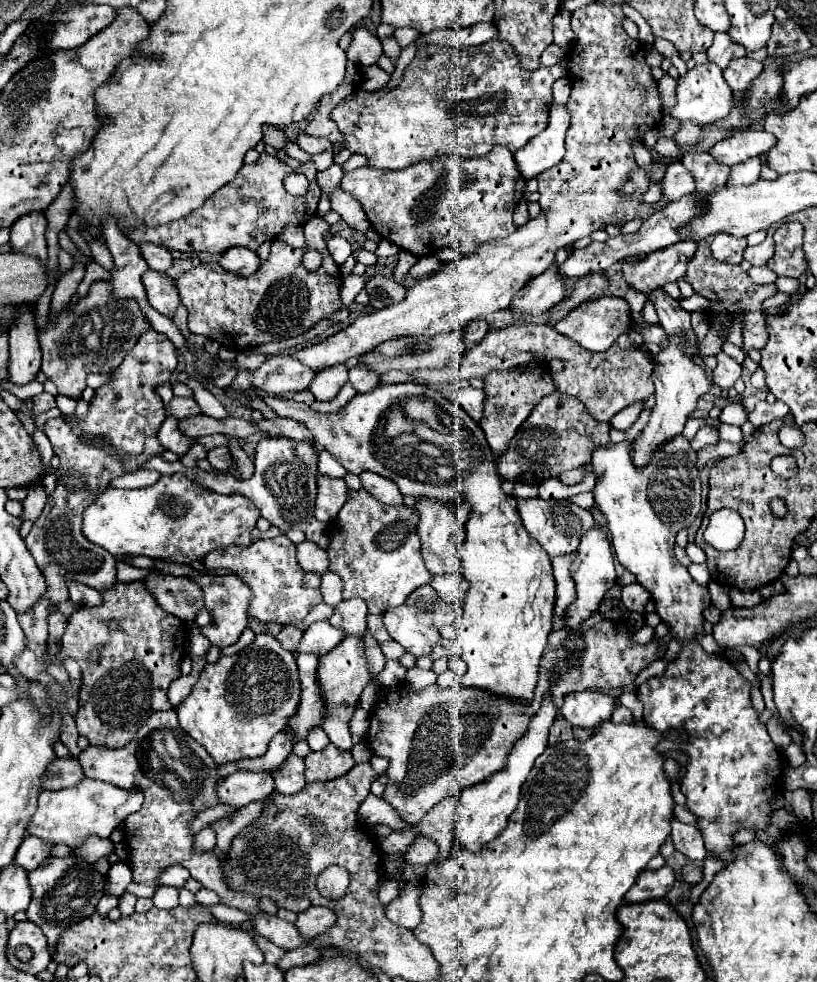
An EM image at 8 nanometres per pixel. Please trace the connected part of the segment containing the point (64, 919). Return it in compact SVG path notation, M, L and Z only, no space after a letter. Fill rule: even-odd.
M49 856L39 864L39 868L29 872L29 886L31 886L31 904L27 908L27 920L35 922L49 940L49 952L55 952L59 936L77 924L83 918L89 918L97 902L103 898L105 890L105 876L93 868L93 864L85 862L79 856L67 858L53 858Z

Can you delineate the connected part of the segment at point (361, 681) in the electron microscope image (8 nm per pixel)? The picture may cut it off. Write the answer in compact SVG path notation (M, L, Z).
M345 636L341 644L337 644L327 656L321 656L321 660L319 660L319 680L323 680L327 708L331 708L331 714L327 714L327 720L323 720L321 728L327 732L329 740L341 750L353 748L349 720L357 708L357 700L359 700L363 688L375 678L369 662L367 662L365 650L367 648L365 648L365 642L361 636Z

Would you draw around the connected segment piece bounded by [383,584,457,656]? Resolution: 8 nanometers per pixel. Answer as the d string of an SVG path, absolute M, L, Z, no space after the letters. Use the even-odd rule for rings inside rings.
M427 584L421 586L419 590L411 592L411 596L405 600L403 606L397 608L389 608L383 614L383 624L387 628L387 632L391 634L393 640L397 640L407 652L415 654L415 656L425 656L431 654L435 642L439 640L439 628L445 624L453 624L457 618L457 608L451 604L443 604L443 600L437 596L437 592Z

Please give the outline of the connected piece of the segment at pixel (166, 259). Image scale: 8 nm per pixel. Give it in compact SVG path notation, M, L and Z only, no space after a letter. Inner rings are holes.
M143 242L139 246L141 246L141 254L143 254L143 258L145 258L145 262L149 264L151 270L165 272L171 266L173 258L171 258L171 254L169 254L167 248L157 246L157 244L151 244L151 242Z

